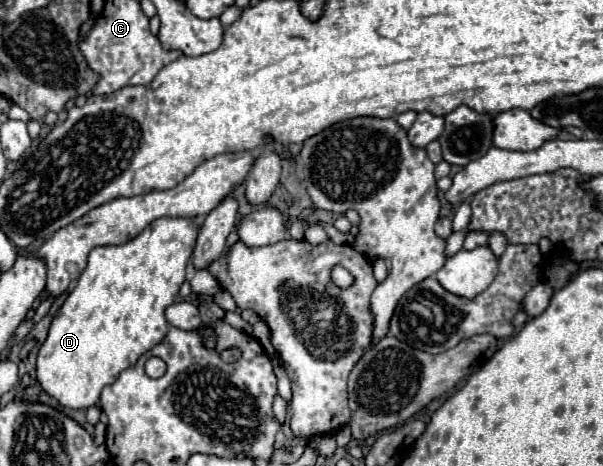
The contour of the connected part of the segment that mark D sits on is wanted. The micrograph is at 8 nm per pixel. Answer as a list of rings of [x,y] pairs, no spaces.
[[[161,217],[153,221],[141,235],[123,245],[95,247],[89,253],[89,263],[81,273],[77,287],[55,315],[49,327],[45,345],[37,355],[37,381],[63,407],[87,409],[99,401],[101,389],[111,385],[123,369],[135,365],[137,359],[157,345],[169,331],[165,309],[175,301],[181,283],[185,281],[185,267],[195,249],[199,225],[191,217]]]

